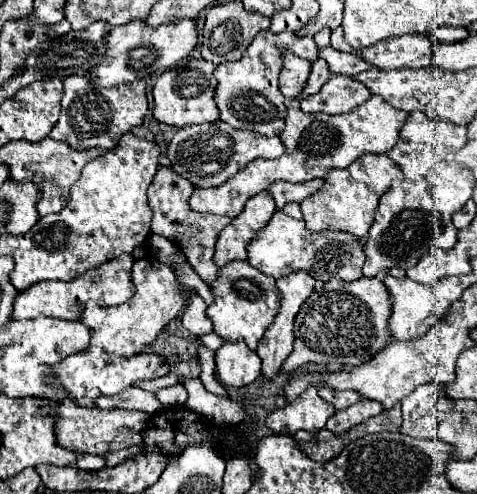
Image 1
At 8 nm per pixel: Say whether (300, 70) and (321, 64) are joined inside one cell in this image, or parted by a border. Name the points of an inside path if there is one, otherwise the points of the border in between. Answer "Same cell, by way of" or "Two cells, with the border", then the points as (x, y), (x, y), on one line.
Two cells, with the border (297, 102), (297, 99), (304, 93), (304, 88), (306, 88), (307, 86), (307, 81), (312, 71), (312, 63)

